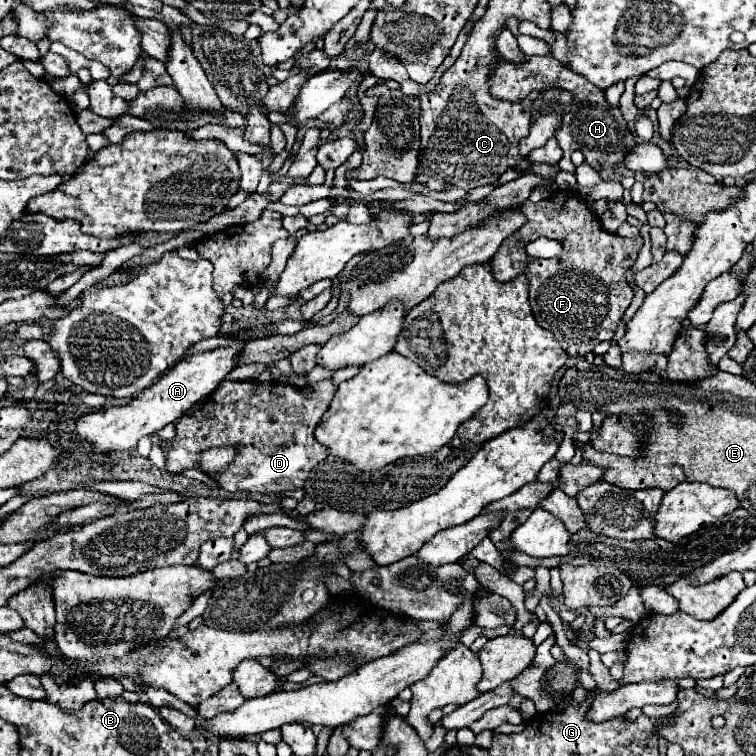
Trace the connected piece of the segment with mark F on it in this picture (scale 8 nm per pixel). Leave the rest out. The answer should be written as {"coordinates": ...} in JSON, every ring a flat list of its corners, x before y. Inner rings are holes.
{"coordinates":[[554,193,540,203,524,201,520,209,528,221,506,239,492,257,492,275,500,283,526,275,530,283,530,305,538,325,552,331,568,355,584,357,598,343,614,337,618,319,622,319,632,303,634,293,626,283,624,271,636,263,642,237,626,239,606,233,598,217,590,213,588,203,574,193],[540,235,560,241,562,253,554,259,534,259,526,255,524,245]]}

